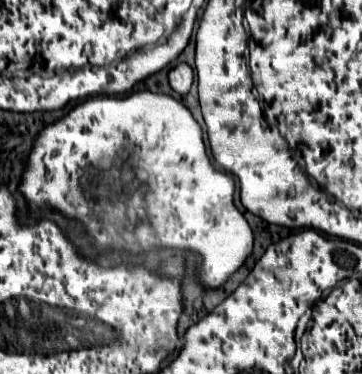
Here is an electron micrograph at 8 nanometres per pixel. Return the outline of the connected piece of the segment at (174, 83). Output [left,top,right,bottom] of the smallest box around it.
[168,63,194,93]

